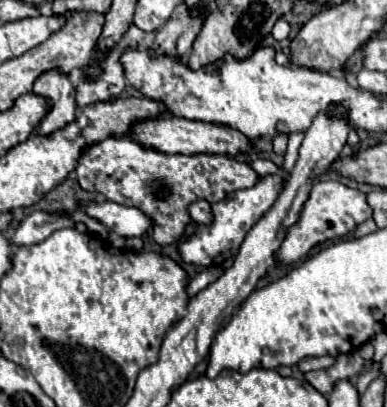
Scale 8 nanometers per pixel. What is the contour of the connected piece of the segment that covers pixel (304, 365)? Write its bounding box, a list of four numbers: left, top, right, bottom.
[299,356,333,372]

